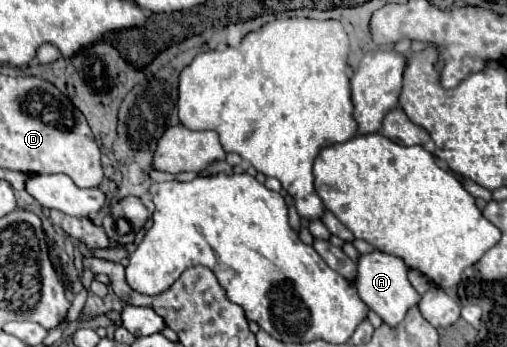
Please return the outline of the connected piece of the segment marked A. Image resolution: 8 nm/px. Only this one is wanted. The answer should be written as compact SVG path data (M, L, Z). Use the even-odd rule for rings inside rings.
M370 252L370 254L360 254L358 262L358 278L356 278L356 288L358 288L358 296L362 298L362 302L374 310L386 324L396 326L398 322L404 320L406 312L410 306L420 302L420 294L412 288L408 274L406 274L406 264L404 260L400 260L398 256L386 254L386 252Z

